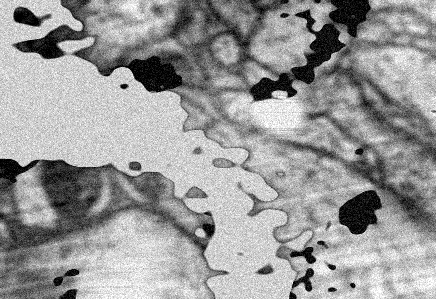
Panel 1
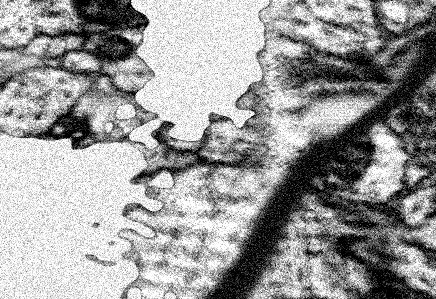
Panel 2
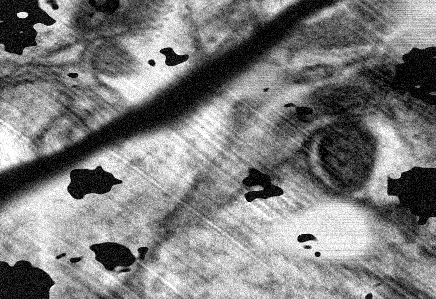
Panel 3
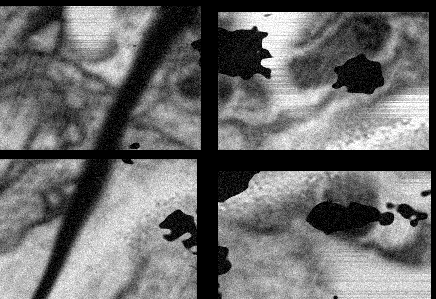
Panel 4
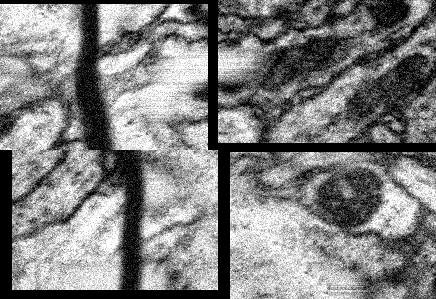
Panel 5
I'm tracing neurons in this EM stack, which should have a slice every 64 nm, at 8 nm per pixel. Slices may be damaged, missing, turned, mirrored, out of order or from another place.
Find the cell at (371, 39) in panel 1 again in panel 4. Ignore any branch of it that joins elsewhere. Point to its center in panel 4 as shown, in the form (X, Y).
(66, 74)

